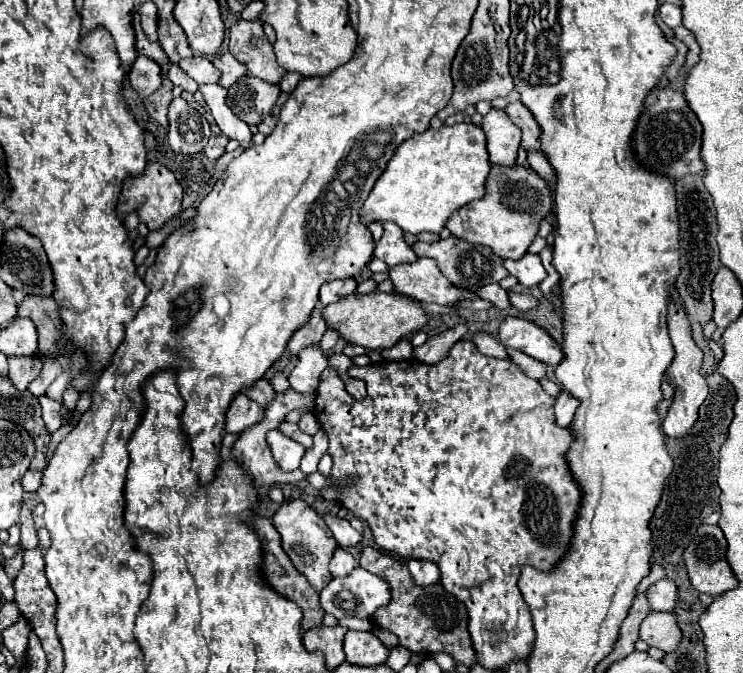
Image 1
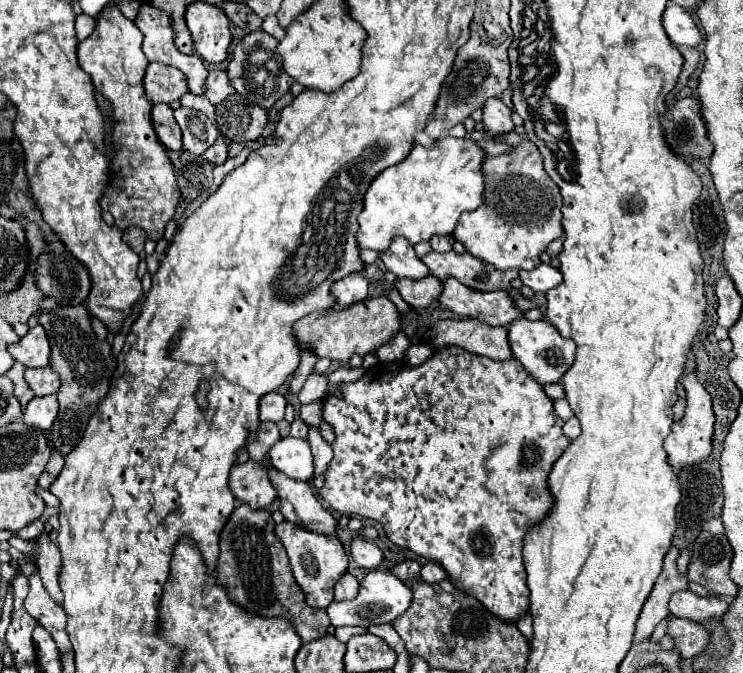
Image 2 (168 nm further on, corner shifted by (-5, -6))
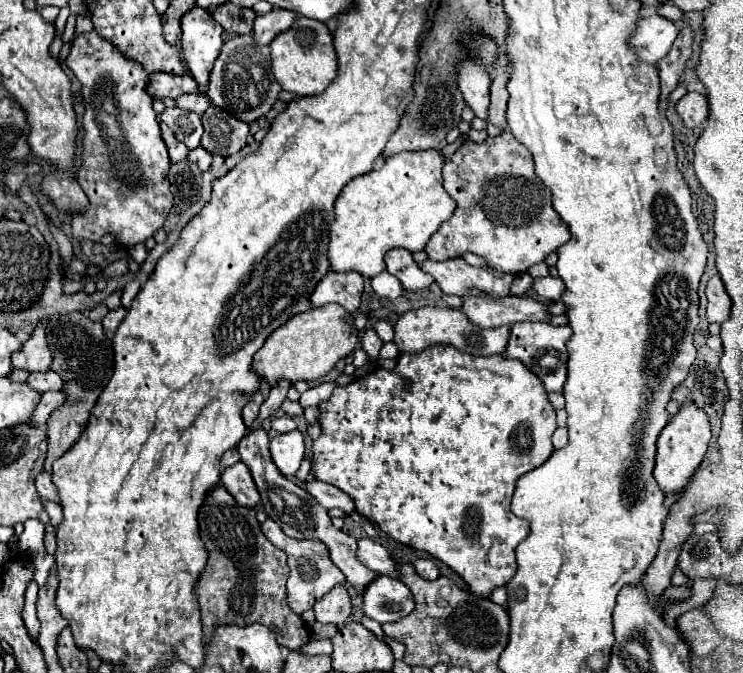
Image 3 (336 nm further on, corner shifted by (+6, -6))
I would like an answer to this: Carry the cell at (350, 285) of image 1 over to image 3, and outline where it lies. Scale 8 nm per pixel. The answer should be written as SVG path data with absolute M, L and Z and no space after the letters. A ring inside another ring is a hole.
M328 272L318 286L314 288L310 296L310 304L314 308L324 304L340 304L348 312L356 312L360 306L360 294L362 294L362 276L352 272Z

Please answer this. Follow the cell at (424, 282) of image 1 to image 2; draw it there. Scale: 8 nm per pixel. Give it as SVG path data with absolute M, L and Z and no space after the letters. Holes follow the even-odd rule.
M445 278L439 304L455 312L459 318L477 318L489 326L505 326L521 316L507 292L477 292L455 278Z

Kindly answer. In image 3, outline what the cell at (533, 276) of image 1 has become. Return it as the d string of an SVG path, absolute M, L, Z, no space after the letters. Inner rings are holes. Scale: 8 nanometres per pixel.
M554 276L536 278L532 288L536 290L536 294L538 294L540 298L544 298L544 300L552 300L552 302L560 300L560 298L562 298L562 294L564 294L564 290L566 290L564 282L562 282L560 278L554 278Z

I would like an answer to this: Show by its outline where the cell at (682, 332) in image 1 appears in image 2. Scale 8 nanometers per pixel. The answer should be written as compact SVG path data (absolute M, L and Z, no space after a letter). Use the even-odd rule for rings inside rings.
M695 368L687 370L681 378L681 384L687 392L685 400L687 400L687 408L685 408L685 416L679 422L673 422L671 434L665 438L665 452L669 456L669 462L675 470L681 470L683 466L691 466L691 464L699 464L707 458L707 454L711 452L711 436L713 436L713 422L715 422L715 414L711 410L711 396L707 394L707 390L703 388L703 384L699 382Z

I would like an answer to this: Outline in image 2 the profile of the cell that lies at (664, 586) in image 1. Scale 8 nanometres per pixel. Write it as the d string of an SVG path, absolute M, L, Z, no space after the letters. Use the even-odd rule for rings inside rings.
M679 590L671 596L669 600L669 610L673 616L677 618L687 618L687 620L695 620L695 622L703 622L703 620L721 620L721 616L727 612L727 604L715 596L709 598L701 598L697 594L693 594L691 590Z

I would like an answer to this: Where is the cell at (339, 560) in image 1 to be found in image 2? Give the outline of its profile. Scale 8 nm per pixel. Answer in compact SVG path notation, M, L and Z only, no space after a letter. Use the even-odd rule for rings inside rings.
M343 574L343 578L339 578L339 582L335 584L335 600L349 600L355 598L359 588L359 582L353 574Z

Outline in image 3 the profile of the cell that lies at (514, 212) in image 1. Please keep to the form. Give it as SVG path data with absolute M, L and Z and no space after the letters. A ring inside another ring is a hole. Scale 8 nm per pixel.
M508 130L480 144L470 140L464 142L450 158L444 160L442 178L444 190L456 202L456 210L454 216L448 222L444 222L444 226L440 226L440 230L430 238L426 246L426 254L430 260L450 260L466 252L472 252L482 256L488 262L488 266L498 272L524 274L530 266L544 262L570 238L568 224L564 224L564 220L552 208L552 192L534 172L532 154L520 142L516 142L516 138Z

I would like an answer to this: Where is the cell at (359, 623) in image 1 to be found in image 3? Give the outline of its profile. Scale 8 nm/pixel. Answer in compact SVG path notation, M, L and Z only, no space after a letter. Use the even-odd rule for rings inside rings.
M310 640L300 648L300 654L310 654L310 656L320 656L320 654L330 654L332 652L332 642L330 640Z

